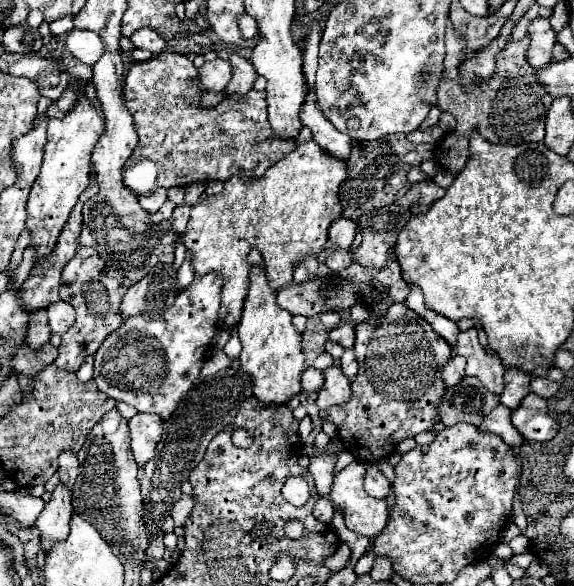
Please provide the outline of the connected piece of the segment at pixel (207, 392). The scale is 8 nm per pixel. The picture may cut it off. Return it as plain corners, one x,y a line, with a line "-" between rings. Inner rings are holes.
221,370
209,378
197,378
197,384
193,384
189,396
185,396
185,400
181,400
173,416
169,416
169,420
163,422
165,432
163,440
157,444
157,454
145,464
145,468
141,468
139,474
145,522
151,536
147,556
163,556
163,536
167,532
173,532
175,524
171,518
171,508
181,498
181,484
189,480
189,474
195,468
195,464
203,460
211,438
233,422
241,404
251,396
253,388
249,374
241,370

